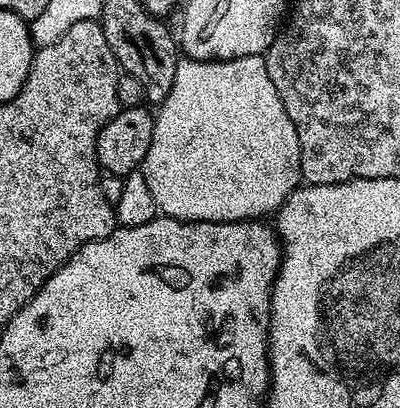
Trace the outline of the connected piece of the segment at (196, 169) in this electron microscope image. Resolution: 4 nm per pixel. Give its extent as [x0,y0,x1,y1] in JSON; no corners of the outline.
[140,56,303,222]

